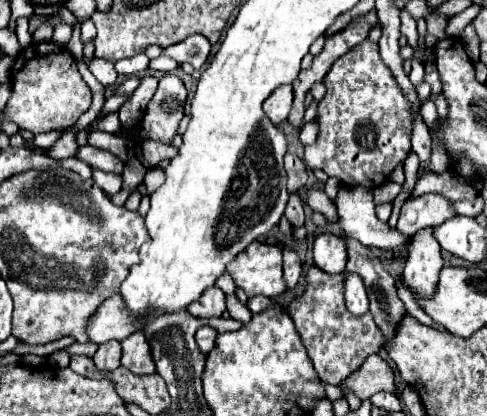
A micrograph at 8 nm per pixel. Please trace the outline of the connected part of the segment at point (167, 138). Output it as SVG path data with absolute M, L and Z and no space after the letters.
M166 74L160 78L158 90L146 106L142 116L142 130L150 140L158 140L162 144L170 144L178 132L178 124L184 116L186 88L178 76Z

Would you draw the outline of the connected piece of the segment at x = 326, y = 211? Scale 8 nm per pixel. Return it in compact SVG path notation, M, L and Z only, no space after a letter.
M310 190L308 196L306 196L306 202L308 202L308 206L314 212L322 212L328 218L328 222L336 222L338 220L336 208L334 208L332 200L326 196L326 192L322 192L322 190Z

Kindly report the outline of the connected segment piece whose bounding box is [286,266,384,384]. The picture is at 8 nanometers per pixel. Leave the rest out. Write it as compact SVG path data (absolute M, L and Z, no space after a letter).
M312 266L308 270L308 286L306 294L296 298L292 304L288 304L288 314L292 316L296 330L302 338L302 344L318 372L318 376L330 384L340 384L350 372L354 372L366 356L376 354L384 338L380 330L376 328L370 314L364 314L360 318L352 316L344 306L344 272L342 274L328 274L322 272L318 266Z

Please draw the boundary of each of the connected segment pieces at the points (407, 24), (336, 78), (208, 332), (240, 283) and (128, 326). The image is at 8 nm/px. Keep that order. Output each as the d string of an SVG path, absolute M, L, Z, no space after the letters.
M403 10L400 15L401 18L401 27L400 32L406 36L408 44L414 48L414 51L417 47L418 41L418 31L417 31L417 21L410 16L409 12Z
M366 40L364 46L352 48L342 58L338 58L330 72L324 76L326 94L318 103L318 121L320 128L314 144L304 146L304 162L308 168L320 168L328 176L338 178L344 186L360 186L366 190L374 190L382 186L392 170L406 158L410 152L410 136L408 136L408 100L400 96L400 88L392 80L388 68L378 54L378 44Z
M201 327L195 334L195 340L204 355L208 355L215 344L217 331L211 327Z
M252 242L228 264L226 272L248 298L258 294L276 298L286 290L282 280L282 248L276 244Z
M120 294L108 298L100 308L90 316L86 334L90 342L94 344L104 344L108 340L124 340L126 336L136 332L138 316L132 316L124 308L124 302L120 300Z

